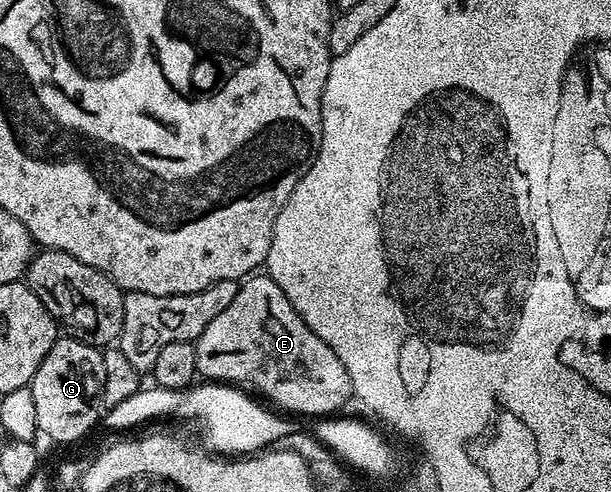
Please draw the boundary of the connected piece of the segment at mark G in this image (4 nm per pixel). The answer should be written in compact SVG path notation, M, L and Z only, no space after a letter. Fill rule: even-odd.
M58 338L47 350L47 358L35 370L28 388L35 397L39 417L39 433L50 436L57 444L73 444L81 440L102 419L103 358L102 349L76 338Z

